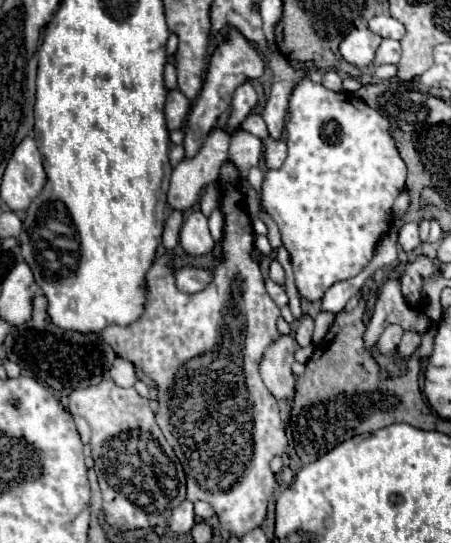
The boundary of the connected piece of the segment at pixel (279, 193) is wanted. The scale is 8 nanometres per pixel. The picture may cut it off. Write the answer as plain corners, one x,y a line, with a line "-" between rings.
304,78
292,92
292,98
290,98
290,108
288,108
288,124
286,124
286,134
288,134
288,158
286,162
282,164
282,168
276,168
276,170
268,170
266,176
264,176
264,182
262,182
262,206
266,208
266,212
276,220
278,228
280,228
280,234
282,234
282,244
284,248
290,252
290,258
292,258
292,268
294,268
294,278
296,278
296,288
300,292
300,296
308,302
316,302
324,296
324,292
340,282
340,280
348,280
348,278
354,278
356,274
362,272
362,268
370,262
372,254
374,254
374,248
376,244
380,242
380,238
390,230
392,226
392,204
394,200
398,198
398,194
404,190
406,186
406,174
408,174
408,168
404,164
404,160
400,158
398,154
398,148
394,146
394,140
390,136
390,122
374,108
370,108
366,102
356,102
356,98
352,94
338,94
338,92
332,92
328,88
324,88
322,84
316,84
312,82
310,78

